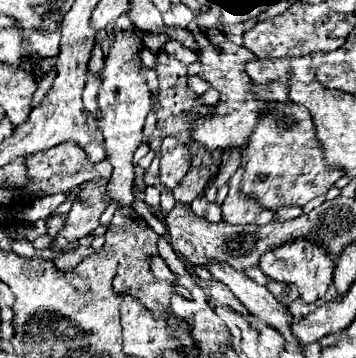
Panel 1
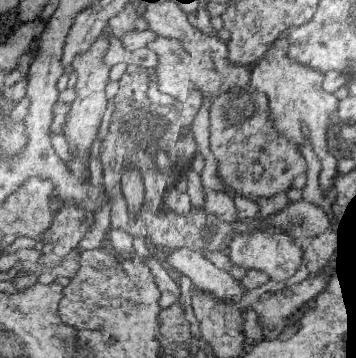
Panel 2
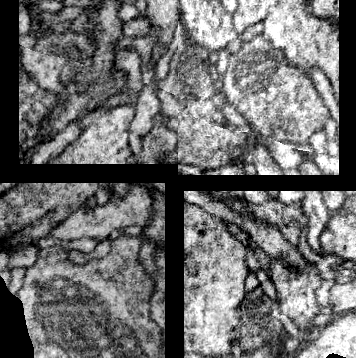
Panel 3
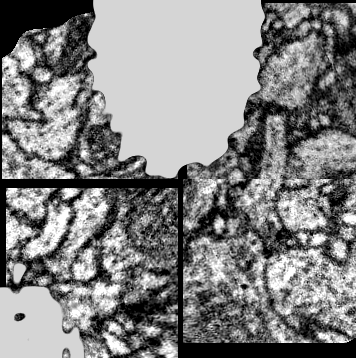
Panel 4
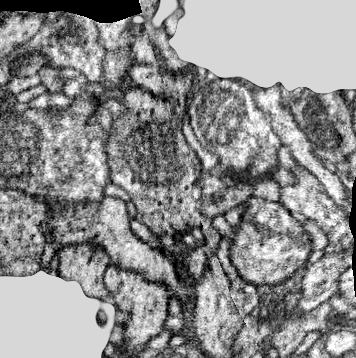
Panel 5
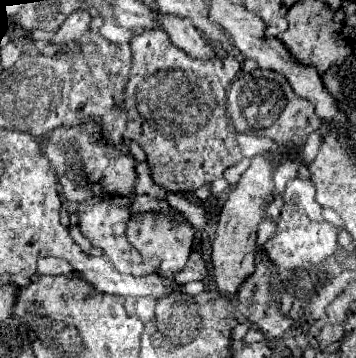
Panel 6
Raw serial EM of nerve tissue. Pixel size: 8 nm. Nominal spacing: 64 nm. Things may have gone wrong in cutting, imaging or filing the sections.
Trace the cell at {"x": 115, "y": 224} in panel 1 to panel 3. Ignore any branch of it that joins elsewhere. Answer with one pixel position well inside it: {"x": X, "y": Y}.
{"x": 213, "y": 270}

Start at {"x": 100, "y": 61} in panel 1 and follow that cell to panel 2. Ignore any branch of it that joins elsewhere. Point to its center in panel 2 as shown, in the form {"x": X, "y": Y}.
{"x": 61, "y": 111}

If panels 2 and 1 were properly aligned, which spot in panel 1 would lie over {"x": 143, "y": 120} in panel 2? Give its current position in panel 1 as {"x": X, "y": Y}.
{"x": 189, "y": 106}

